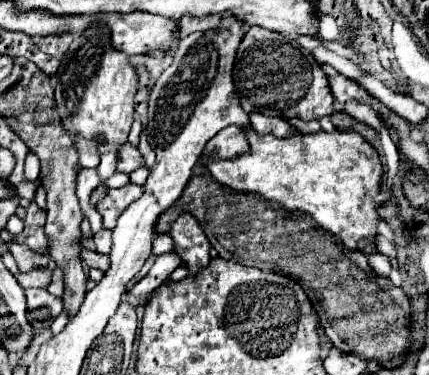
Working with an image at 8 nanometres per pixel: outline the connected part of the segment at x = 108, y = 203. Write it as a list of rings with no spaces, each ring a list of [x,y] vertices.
[[[128,183],[120,189],[110,189],[108,195],[96,205],[98,213],[104,219],[104,227],[106,229],[114,229],[116,227],[116,219],[122,215],[122,211],[128,207],[128,203],[132,203],[132,199],[138,199],[142,193],[142,187]]]

